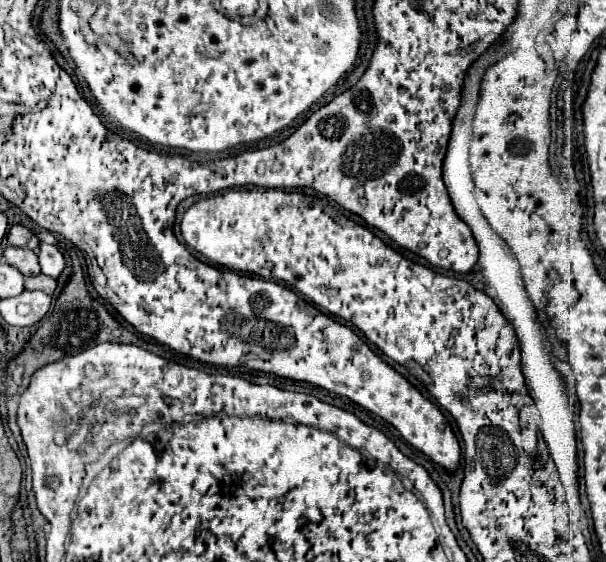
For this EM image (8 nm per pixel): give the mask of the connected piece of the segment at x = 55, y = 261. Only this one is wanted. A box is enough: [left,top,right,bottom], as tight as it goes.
[40,244,66,278]

